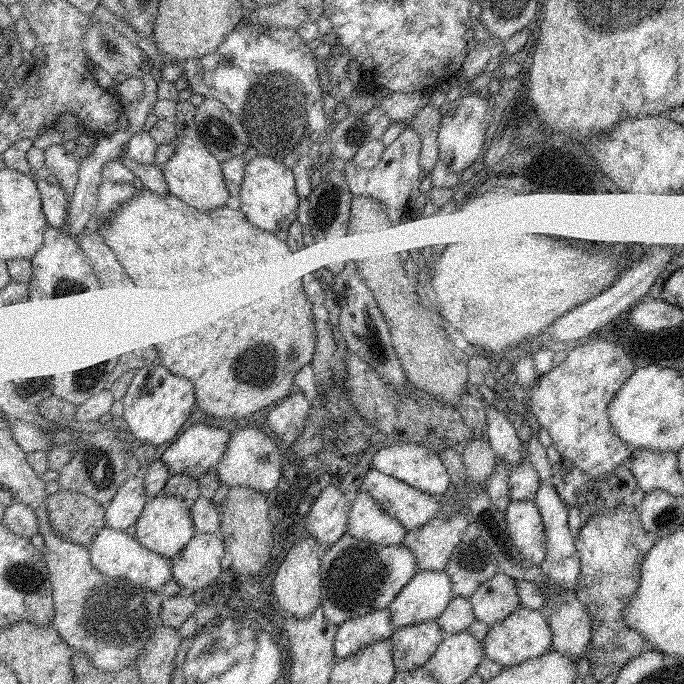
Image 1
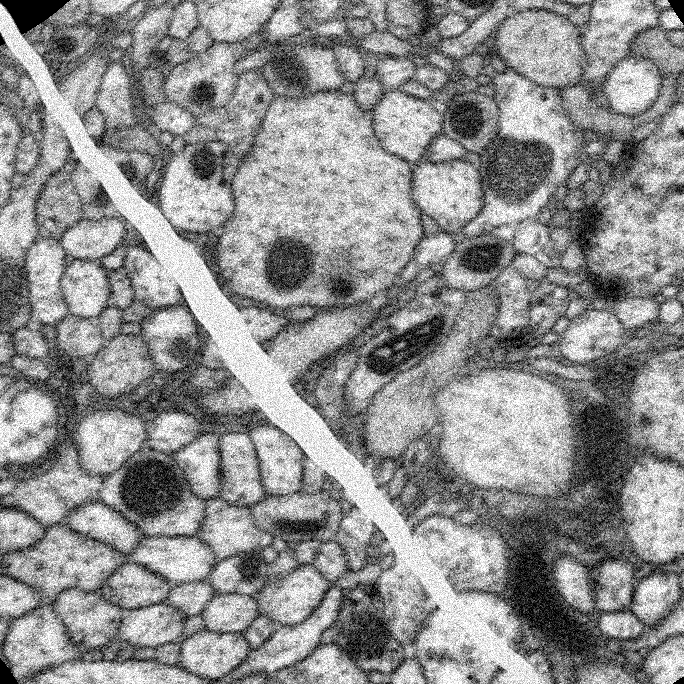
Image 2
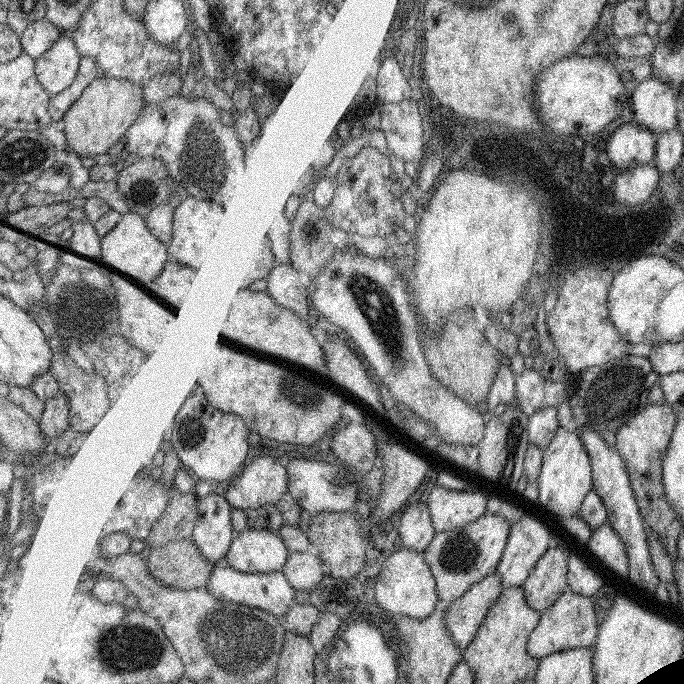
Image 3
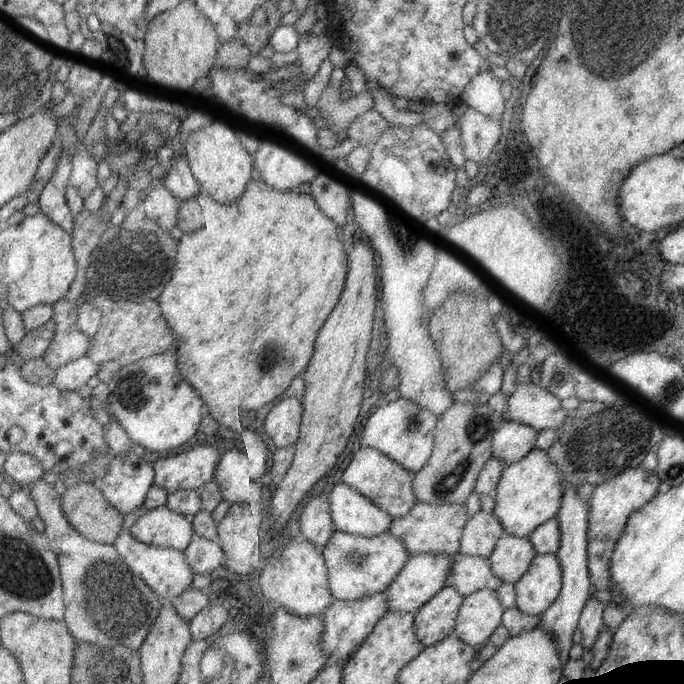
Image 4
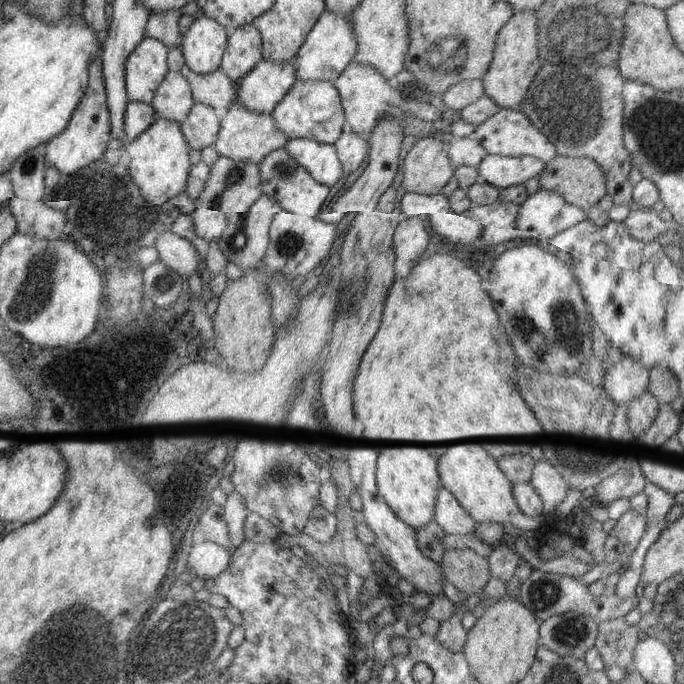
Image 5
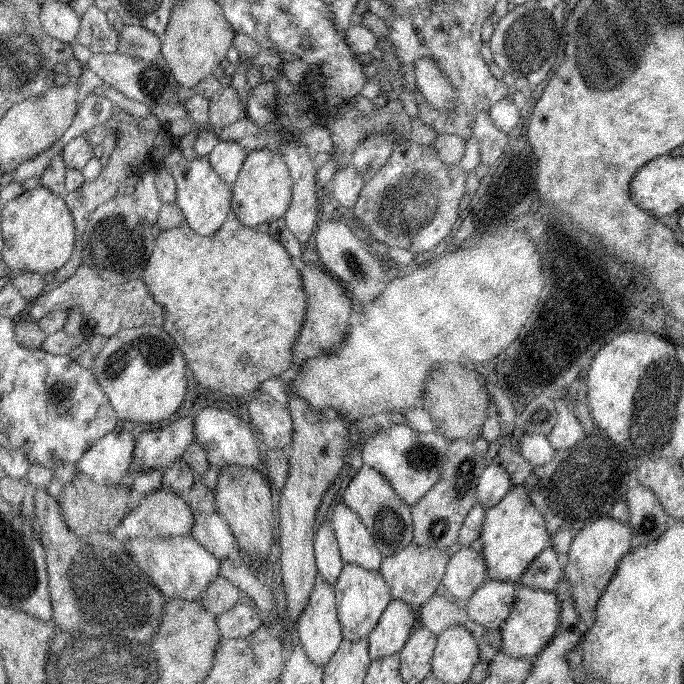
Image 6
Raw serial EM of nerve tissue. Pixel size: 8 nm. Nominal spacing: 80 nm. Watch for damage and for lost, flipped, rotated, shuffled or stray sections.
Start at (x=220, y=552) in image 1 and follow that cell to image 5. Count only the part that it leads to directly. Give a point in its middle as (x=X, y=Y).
(x=465, y=153)

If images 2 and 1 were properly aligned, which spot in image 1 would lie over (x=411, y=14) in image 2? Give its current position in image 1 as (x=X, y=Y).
(x=105, y=106)

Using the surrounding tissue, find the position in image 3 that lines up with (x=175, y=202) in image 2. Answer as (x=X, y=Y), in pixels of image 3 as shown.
(x=214, y=464)

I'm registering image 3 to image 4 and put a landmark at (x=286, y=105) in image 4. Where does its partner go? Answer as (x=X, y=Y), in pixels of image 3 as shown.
(x=211, y=126)

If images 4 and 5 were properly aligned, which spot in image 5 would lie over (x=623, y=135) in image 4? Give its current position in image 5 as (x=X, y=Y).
(x=62, y=548)

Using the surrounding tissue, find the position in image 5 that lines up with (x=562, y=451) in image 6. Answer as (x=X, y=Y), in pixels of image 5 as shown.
(x=139, y=241)

